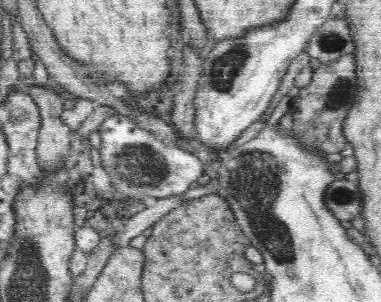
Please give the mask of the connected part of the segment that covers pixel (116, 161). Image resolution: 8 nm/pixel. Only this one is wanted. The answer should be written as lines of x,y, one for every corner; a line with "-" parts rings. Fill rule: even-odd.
114,114
103,121
98,130
101,166
112,181
113,191
122,201
136,201
138,197
152,203
158,199
178,196
190,189
190,183
204,175
204,164
194,154
178,146
162,144
152,132
138,127
125,115

